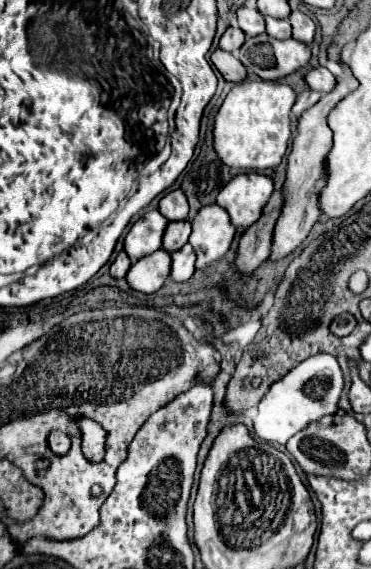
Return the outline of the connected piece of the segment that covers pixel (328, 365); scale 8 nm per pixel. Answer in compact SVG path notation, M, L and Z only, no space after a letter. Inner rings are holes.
M319 353L315 357L305 359L295 369L291 369L283 379L273 383L259 401L257 413L253 417L255 435L267 443L283 447L297 431L305 429L311 421L335 413L341 389L343 389L343 373L333 355Z

